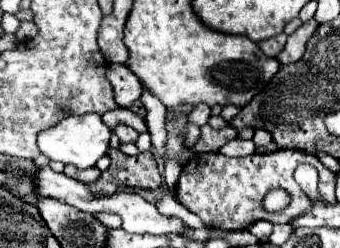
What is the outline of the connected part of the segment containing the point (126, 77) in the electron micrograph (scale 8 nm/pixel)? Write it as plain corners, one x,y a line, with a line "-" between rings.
110,63
106,77
114,87
114,95
116,95
116,101
120,107
130,107
136,99
140,99
142,85
140,85
138,77
130,69
126,69
124,65

